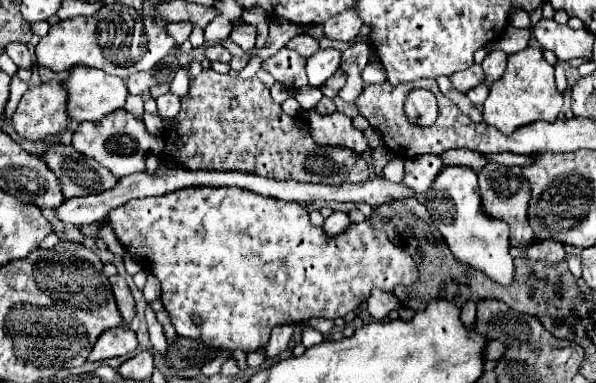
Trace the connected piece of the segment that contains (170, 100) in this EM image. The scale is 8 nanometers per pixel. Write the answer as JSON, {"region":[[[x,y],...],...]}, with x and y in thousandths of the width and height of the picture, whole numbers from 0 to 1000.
{"region":[[[273,245],[270,256],[263,256],[263,298],[280,313],[280,308],[294,308],[297,292],[304,282],[304,261],[294,245]]]}

